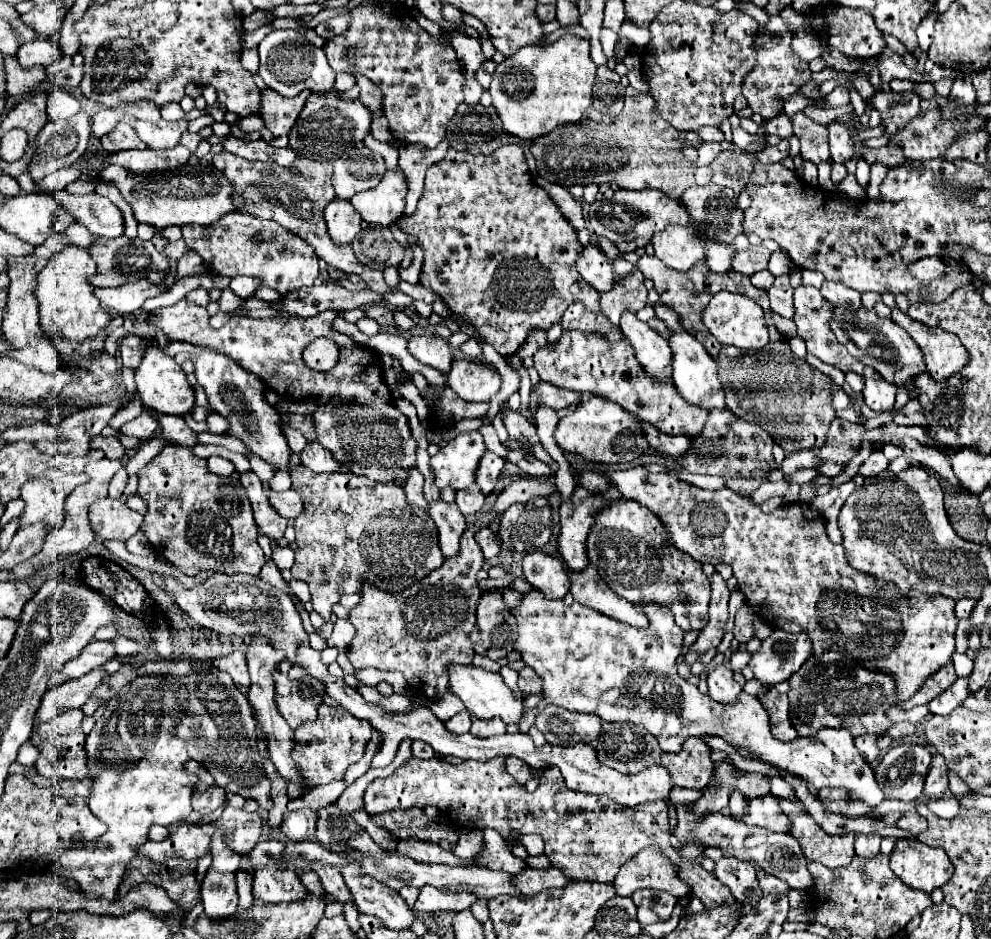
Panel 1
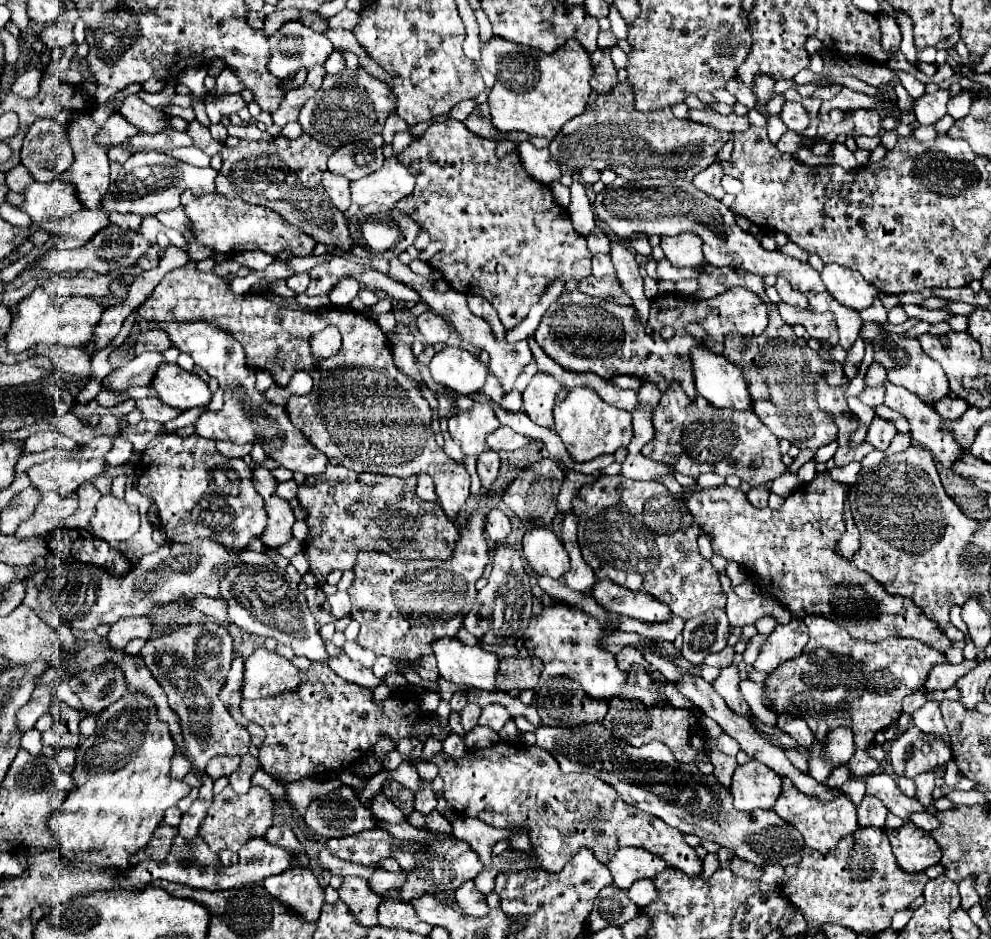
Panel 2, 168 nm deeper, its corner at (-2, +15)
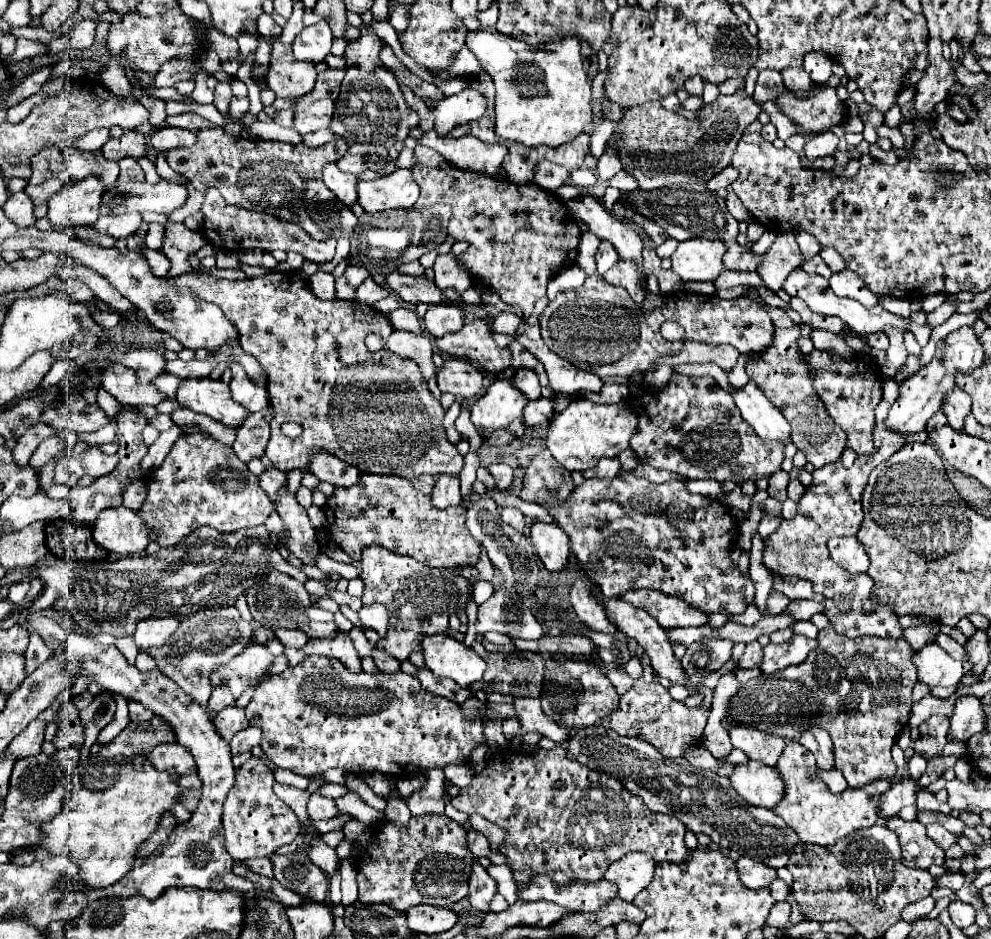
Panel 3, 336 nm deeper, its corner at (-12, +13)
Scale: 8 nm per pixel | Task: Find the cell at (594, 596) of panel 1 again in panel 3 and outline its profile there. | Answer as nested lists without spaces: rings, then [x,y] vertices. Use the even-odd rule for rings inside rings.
[[[631,590],[629,594],[623,594],[621,600],[633,602],[633,606],[641,606],[643,610],[649,610],[653,618],[663,628],[679,628],[679,626],[705,626],[709,616],[703,610],[697,610],[683,602],[677,596],[667,596],[655,590]]]

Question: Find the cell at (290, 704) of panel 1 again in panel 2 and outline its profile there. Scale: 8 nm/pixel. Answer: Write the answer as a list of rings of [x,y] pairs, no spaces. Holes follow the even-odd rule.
[[[257,648],[249,658],[245,658],[245,698],[275,698],[283,692],[297,688],[299,682],[301,670],[277,652]]]

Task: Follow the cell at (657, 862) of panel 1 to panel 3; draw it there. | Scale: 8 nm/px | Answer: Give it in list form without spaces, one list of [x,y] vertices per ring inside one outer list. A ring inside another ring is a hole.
[[[627,854],[625,858],[613,862],[603,874],[605,880],[617,884],[617,896],[625,902],[633,898],[651,882],[655,870],[655,860],[649,854]]]

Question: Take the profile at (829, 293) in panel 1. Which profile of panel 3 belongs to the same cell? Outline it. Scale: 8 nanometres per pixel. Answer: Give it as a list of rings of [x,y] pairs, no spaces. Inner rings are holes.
[[[845,270],[845,272],[837,272],[829,278],[831,290],[841,296],[841,298],[851,298],[851,300],[859,300],[863,306],[875,306],[879,300],[875,294],[871,294],[869,290],[865,290],[865,284],[861,282],[861,278],[857,278],[853,272]]]

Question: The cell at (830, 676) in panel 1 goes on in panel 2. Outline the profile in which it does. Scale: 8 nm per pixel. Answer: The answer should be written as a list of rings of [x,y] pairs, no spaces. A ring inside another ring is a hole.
[[[809,614],[803,620],[809,628],[809,642],[803,648],[799,660],[789,660],[783,668],[777,668],[765,682],[771,694],[773,708],[791,716],[807,720],[815,736],[823,736],[827,728],[849,726],[855,734],[855,760],[849,770],[853,778],[865,778],[879,770],[879,762],[865,754],[867,744],[873,742],[877,730],[893,726],[901,716],[901,702],[905,696],[915,694],[927,682],[933,666],[947,662],[941,652],[919,644],[911,638],[887,638],[879,644],[853,640],[847,630],[827,620],[821,614]],[[851,656],[855,662],[847,664],[843,658]]]

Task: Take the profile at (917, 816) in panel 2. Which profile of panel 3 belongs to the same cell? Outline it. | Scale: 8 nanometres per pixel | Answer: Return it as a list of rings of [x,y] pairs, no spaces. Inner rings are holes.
[[[929,824],[927,826],[927,836],[941,848],[941,850],[947,850],[949,846],[953,846],[953,834],[949,834],[941,824]]]

